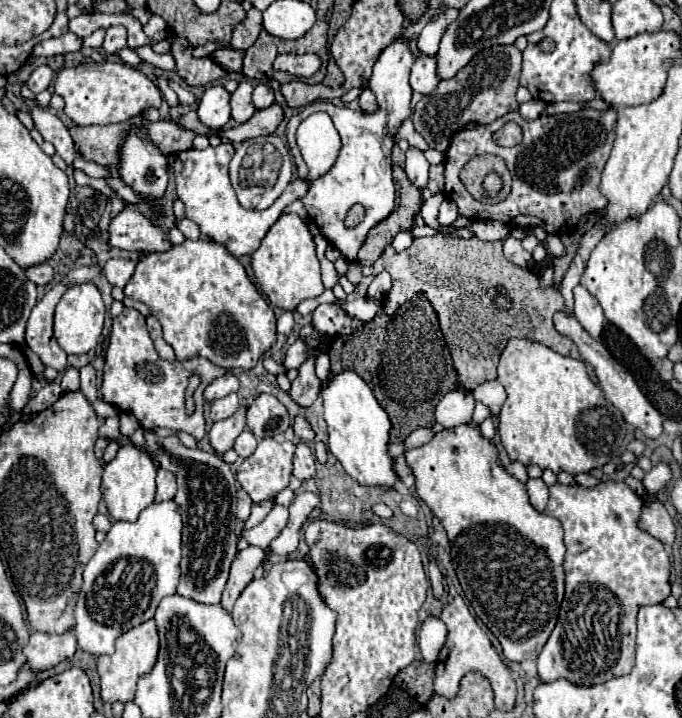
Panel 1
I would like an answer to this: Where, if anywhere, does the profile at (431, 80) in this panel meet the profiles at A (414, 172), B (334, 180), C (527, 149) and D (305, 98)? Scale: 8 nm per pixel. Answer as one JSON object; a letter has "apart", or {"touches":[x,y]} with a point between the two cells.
{"A":"apart","B":{"touches":[410,75]},"C":"apart","D":"apart"}

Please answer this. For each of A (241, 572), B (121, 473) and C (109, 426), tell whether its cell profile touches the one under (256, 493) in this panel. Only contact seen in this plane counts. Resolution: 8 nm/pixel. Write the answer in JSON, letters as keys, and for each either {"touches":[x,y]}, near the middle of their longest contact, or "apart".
{"A":"apart","B":"apart","C":"apart"}

